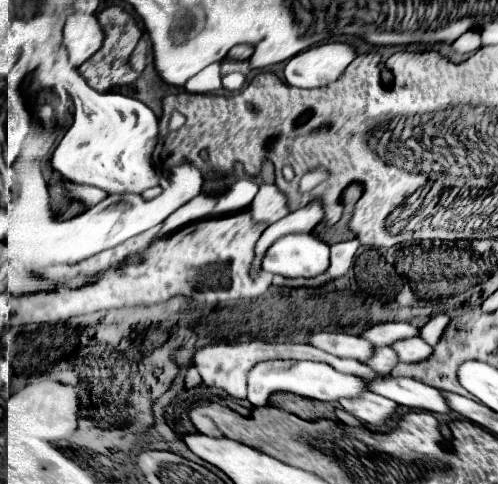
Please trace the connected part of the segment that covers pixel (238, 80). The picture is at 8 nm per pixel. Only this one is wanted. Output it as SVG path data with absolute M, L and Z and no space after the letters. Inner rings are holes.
M228 74L228 76L222 78L222 86L224 86L226 90L230 90L230 92L242 90L244 82L246 82L246 78L244 78L242 74Z

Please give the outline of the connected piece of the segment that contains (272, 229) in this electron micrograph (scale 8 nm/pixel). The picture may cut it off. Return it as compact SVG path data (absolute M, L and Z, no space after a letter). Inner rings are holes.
M316 198L312 200L310 204L290 212L288 216L284 216L282 220L270 224L262 236L258 238L256 242L256 248L254 248L254 262L252 262L252 278L256 278L256 274L262 272L262 266L260 266L260 258L264 256L264 252L268 250L268 246L272 246L272 242L276 242L278 238L286 236L286 234L312 234L312 230L324 220L324 208L322 208L322 202Z

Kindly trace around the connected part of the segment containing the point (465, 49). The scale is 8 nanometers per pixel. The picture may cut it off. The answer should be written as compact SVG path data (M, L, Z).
M468 30L466 34L462 34L462 36L452 44L452 48L454 48L458 54L472 54L472 52L476 52L480 46L482 46L482 44L480 44L480 36L478 36L478 32L474 32L474 30Z

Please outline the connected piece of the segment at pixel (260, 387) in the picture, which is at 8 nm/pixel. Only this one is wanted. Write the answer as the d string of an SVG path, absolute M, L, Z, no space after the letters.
M272 360L272 362L262 362L258 366L254 366L248 374L248 400L252 406L266 406L268 398L274 392L292 392L304 398L312 398L312 400L324 400L324 402L338 402L340 398L360 398L364 392L370 392L368 384L360 378L360 376L350 376L350 374L342 374L338 370L334 370L328 364L322 362L298 362L298 360Z

